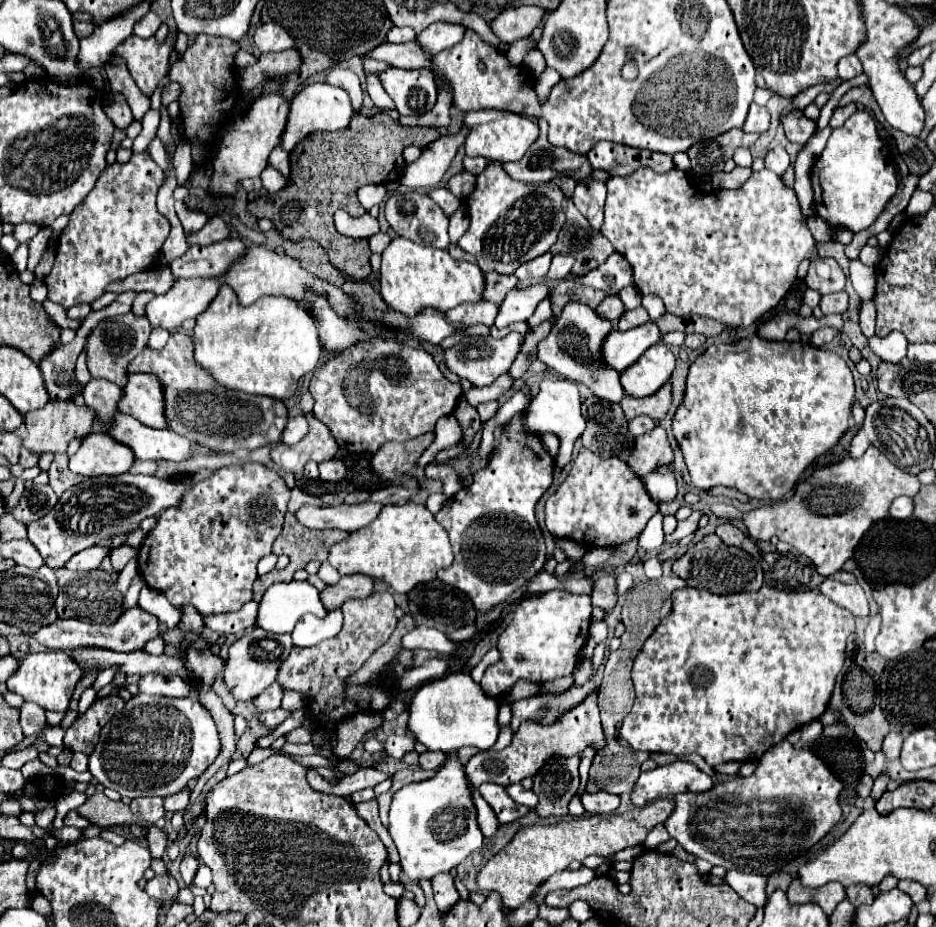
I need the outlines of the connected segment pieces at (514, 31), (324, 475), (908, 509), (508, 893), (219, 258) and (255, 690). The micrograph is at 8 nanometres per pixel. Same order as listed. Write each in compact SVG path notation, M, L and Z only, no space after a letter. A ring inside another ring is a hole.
M519 6L503 10L489 26L501 42L511 44L523 36L529 36L543 16L545 10L539 6Z
M327 460L327 462L319 464L319 474L321 474L321 480L325 480L325 482L339 482L347 476L347 472L349 472L349 468L341 460Z
M899 496L891 502L891 508L889 508L889 516L891 518L897 518L897 520L905 520L909 518L913 512L913 500L907 498L907 496Z
M655 800L643 808L635 808L627 814L609 814L609 816L579 816L561 820L557 824L547 826L527 826L521 828L513 840L493 854L487 864L477 874L477 884L483 894L499 892L503 904L513 910L523 904L531 892L551 874L565 870L573 860L585 860L591 854L597 856L611 856L623 848L643 844L647 832L667 820L669 812L673 810L671 800Z
M227 238L207 246L191 246L179 258L175 258L169 268L175 278L185 276L221 276L227 272L229 264L243 256L245 244L239 238Z
M255 628L249 634L241 636L237 642L233 642L231 648L229 648L229 658L227 658L227 666L225 666L225 684L231 690L231 694L237 700L249 700L249 698L259 696L269 684L275 682L277 670L279 670L283 658L287 656L287 652L291 652L291 648L293 648L291 634L269 634L269 632L261 630L261 628ZM263 638L271 638L273 640L273 648L281 648L281 656L277 656L277 658L271 656L269 660L257 660L253 656L253 642L261 642Z

